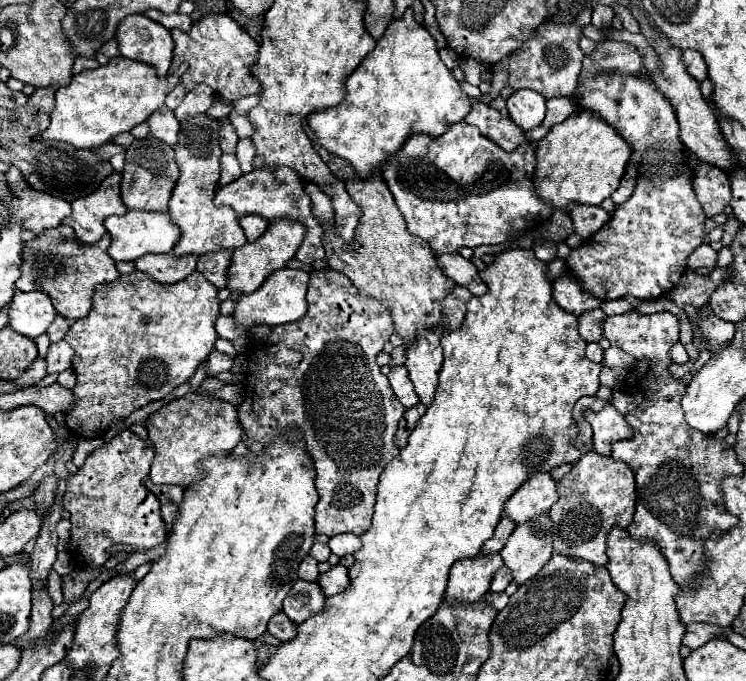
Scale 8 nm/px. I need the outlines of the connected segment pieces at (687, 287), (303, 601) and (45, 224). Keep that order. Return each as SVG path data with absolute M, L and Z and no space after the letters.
M715 267L709 275L699 275L693 271L687 271L679 285L669 293L669 299L673 299L679 307L685 307L687 303L695 305L697 309L709 303L711 293L723 285L723 281L729 279L729 267Z
M297 579L293 589L289 591L289 595L283 601L283 613L295 623L303 623L309 617L325 609L325 599L327 597L323 595L317 581L309 583L309 581Z
M15 165L9 167L5 177L13 195L9 203L11 215L15 215L25 229L31 229L39 235L45 229L61 225L61 221L71 213L71 205L67 201L43 191L35 191Z

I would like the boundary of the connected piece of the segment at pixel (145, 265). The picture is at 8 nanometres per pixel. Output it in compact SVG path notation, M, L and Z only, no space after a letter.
M171 253L163 255L143 255L143 259L137 259L135 265L139 271L155 277L163 285L177 283L191 275L197 265L197 255L183 255L183 259L175 259Z

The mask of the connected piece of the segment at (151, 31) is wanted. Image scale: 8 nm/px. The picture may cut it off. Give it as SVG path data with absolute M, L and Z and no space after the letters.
M131 15L119 23L115 37L123 57L149 63L157 69L157 75L167 75L175 43L161 23L145 15Z

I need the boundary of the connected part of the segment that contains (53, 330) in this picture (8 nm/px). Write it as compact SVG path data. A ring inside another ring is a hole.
M57 315L57 317L55 317L55 321L53 321L53 323L49 325L49 329L47 329L47 335L49 335L49 337L51 337L51 341L55 343L55 341L59 341L59 339L63 339L63 337L65 337L67 329L69 329L69 321L67 321L65 317Z

